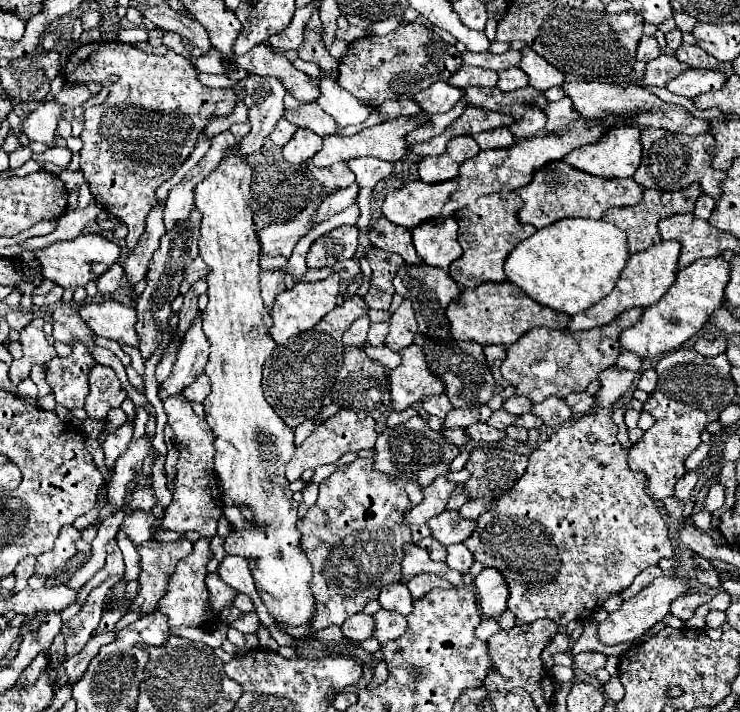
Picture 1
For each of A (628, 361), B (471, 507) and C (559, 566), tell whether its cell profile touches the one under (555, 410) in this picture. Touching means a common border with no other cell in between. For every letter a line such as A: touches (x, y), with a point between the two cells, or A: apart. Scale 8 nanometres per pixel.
A: apart
B: apart
C: touches (563, 423)

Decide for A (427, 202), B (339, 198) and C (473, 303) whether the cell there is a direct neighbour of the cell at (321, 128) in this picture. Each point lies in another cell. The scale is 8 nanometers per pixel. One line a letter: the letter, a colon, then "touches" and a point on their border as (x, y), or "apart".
A: apart
B: apart
C: apart

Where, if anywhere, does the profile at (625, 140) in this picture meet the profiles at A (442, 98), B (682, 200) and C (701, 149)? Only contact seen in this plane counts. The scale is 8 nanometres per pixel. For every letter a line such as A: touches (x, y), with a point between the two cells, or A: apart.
A: apart
B: apart
C: touches (641, 153)

